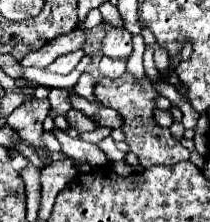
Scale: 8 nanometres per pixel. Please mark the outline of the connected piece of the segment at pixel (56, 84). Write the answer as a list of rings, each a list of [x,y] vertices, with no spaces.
[[[27,68],[21,78],[27,82],[27,84],[33,84],[33,86],[45,86],[45,88],[65,88],[65,90],[71,90],[79,76],[75,74],[75,70],[67,76],[59,76],[59,74],[53,74],[53,72],[47,72],[47,70],[41,70],[41,68]]]

